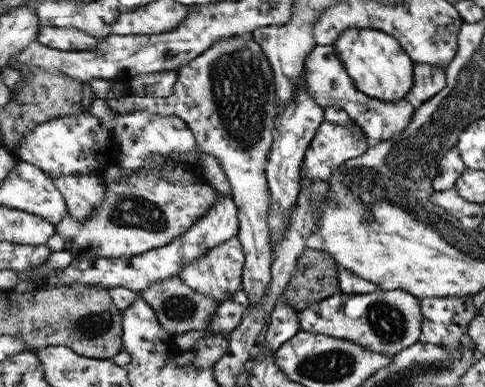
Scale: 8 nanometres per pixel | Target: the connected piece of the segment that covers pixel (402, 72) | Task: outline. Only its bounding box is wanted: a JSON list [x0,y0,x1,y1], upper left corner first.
[333,28,415,102]

